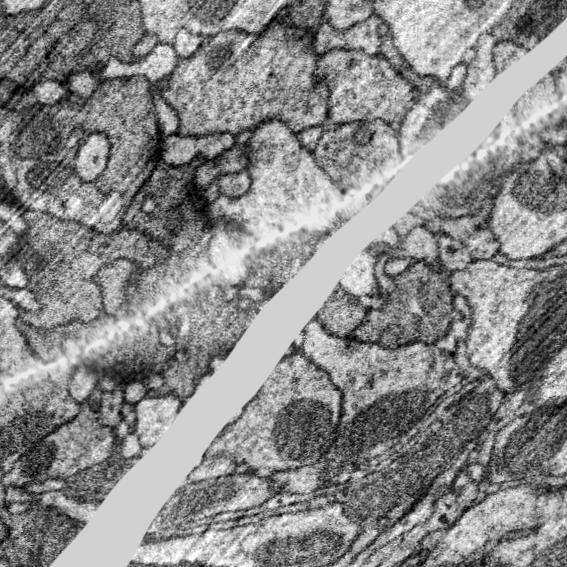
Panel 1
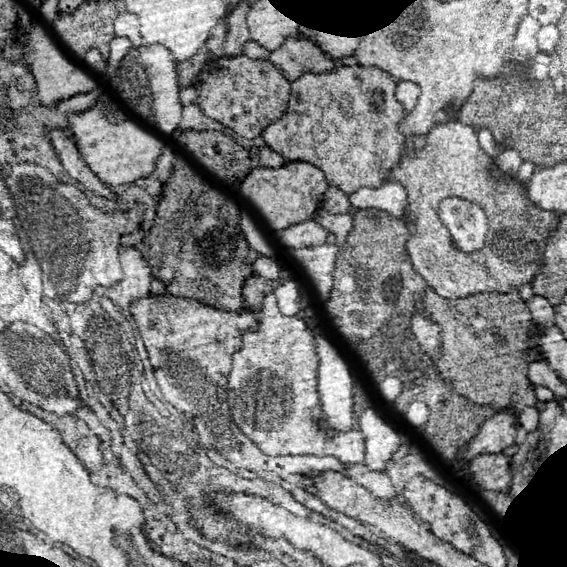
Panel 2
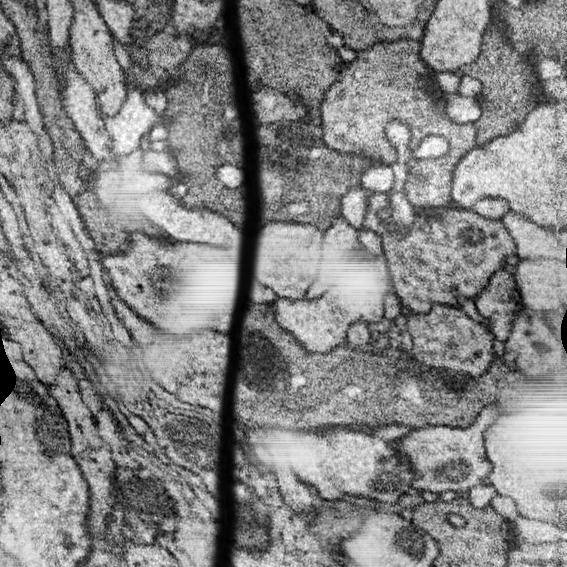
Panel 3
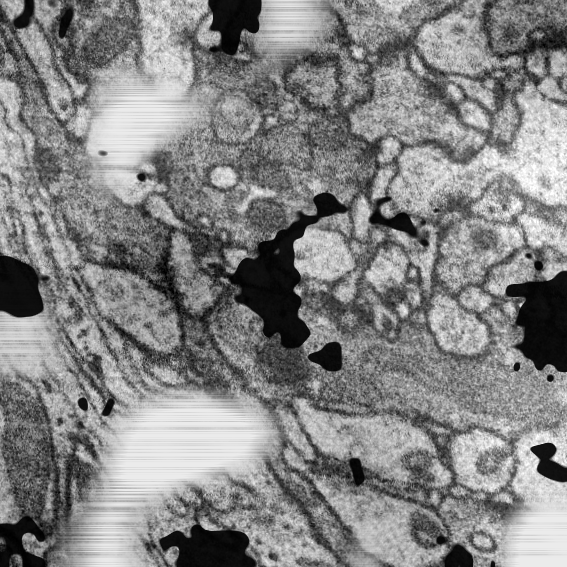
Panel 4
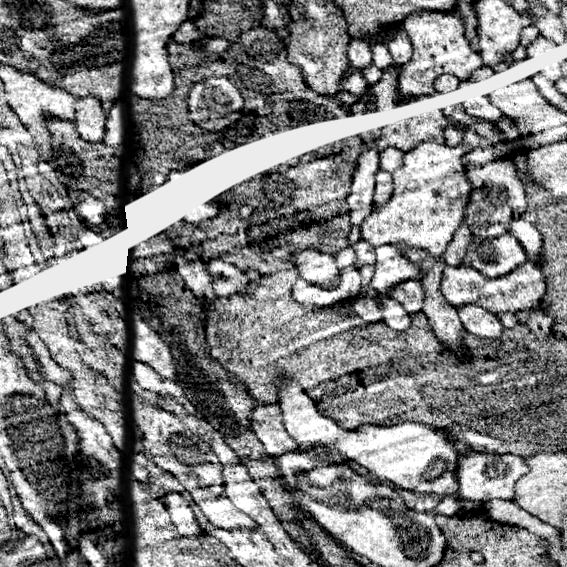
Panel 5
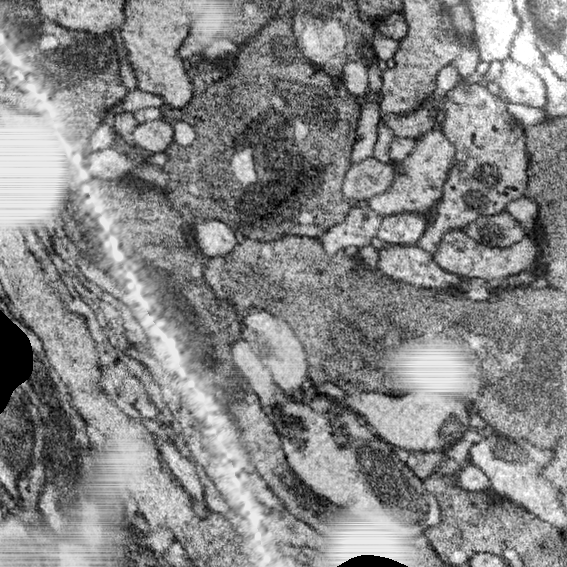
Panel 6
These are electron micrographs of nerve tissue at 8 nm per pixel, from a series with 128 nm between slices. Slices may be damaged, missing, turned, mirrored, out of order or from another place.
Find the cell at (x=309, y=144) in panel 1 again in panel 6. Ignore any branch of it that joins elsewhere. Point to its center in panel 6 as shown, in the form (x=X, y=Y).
(x=410, y=263)

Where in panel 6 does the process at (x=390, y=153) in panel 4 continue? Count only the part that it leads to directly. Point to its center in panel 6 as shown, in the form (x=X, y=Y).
(x=402, y=148)

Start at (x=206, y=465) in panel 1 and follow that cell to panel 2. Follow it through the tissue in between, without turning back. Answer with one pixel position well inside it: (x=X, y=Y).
(x=380, y=485)

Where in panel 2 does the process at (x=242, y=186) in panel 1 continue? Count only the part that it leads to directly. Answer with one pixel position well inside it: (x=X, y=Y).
(x=340, y=224)

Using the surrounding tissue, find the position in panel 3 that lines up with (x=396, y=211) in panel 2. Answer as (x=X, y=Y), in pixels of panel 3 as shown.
(x=380, y=181)

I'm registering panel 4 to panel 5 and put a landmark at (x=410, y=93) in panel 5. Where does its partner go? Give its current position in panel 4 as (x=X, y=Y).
(x=419, y=97)

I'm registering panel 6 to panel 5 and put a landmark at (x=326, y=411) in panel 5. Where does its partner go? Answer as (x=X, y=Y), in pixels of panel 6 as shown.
(x=324, y=383)

